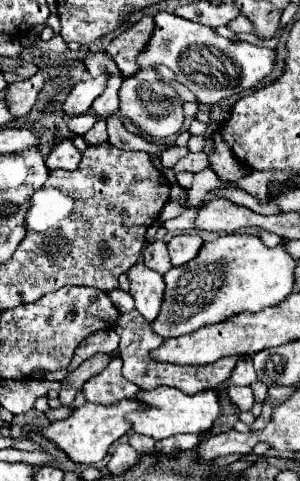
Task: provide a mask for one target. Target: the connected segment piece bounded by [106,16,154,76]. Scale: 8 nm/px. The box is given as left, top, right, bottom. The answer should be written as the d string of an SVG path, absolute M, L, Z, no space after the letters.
M142 16L136 24L126 28L120 36L116 36L106 46L106 54L118 64L118 68L124 76L132 76L138 72L134 58L146 46L146 42L152 34L152 28L154 28L154 20L150 16Z

